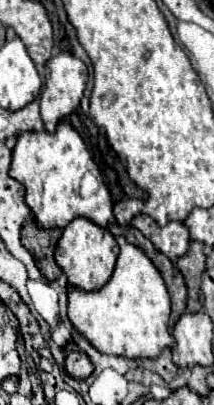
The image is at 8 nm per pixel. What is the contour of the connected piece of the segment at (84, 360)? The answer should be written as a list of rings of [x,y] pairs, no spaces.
[[[71,351],[65,361],[65,371],[73,379],[87,379],[93,373],[93,363],[83,351]]]

